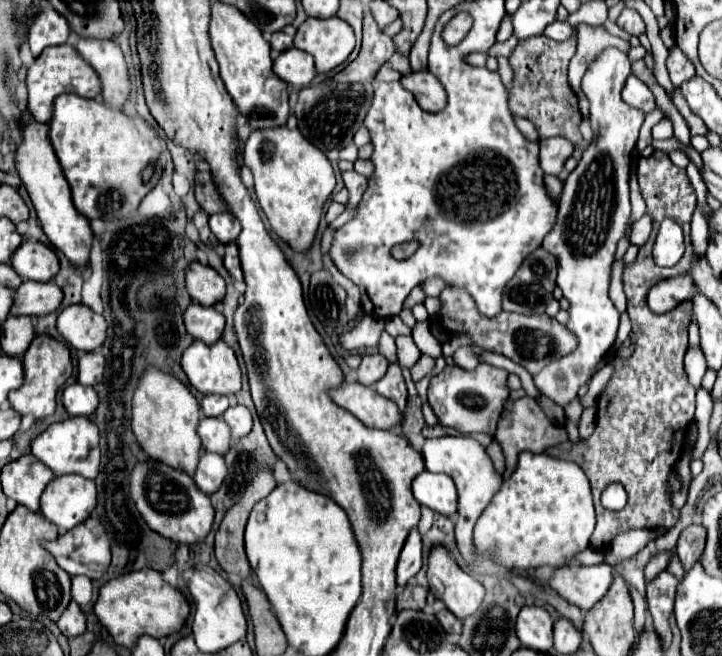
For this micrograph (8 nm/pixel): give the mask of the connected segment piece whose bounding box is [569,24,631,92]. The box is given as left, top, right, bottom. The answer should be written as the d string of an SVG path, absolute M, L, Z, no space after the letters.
M579 24L577 26L577 54L571 58L571 64L569 64L569 84L573 88L573 92L577 92L581 88L581 80L583 80L583 74L589 66L589 62L601 52L605 50L607 46L617 46L621 52L629 52L629 42L617 38L617 36L611 36L603 26L587 26L587 24Z

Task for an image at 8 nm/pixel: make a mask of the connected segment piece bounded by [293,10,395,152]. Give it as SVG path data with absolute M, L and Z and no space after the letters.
M367 10L363 20L363 44L359 56L333 78L327 78L317 86L307 86L299 92L299 100L293 108L293 114L297 116L299 130L311 144L315 144L323 152L331 152L341 150L353 140L353 134L363 124L363 118L373 100L375 72L379 70L381 64L385 64L391 58L393 52L395 52L393 38L389 38L377 28L371 12Z

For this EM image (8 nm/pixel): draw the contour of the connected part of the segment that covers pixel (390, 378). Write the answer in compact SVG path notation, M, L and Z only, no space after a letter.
M395 362L389 364L387 374L385 374L379 382L375 382L373 388L375 388L381 396L393 400L393 402L399 406L399 410L405 408L407 388L405 388L405 380L403 380L403 374L401 374L401 366L399 366L399 364L395 364Z

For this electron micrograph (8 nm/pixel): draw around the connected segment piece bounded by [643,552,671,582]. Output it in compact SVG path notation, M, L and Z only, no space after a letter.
M657 552L655 556L651 556L651 560L647 562L647 566L645 566L645 580L649 582L649 580L653 580L659 572L663 572L665 568L667 568L667 562L669 562L669 558L671 558L671 552Z

